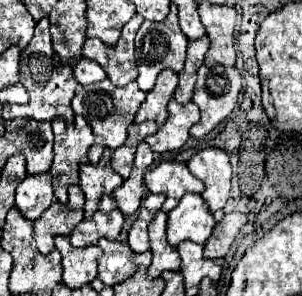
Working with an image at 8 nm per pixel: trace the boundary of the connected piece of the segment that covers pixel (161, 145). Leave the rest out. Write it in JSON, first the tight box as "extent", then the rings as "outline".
{"extent":[145,99,199,153],"outline":[[[171,99],[169,119],[159,127],[155,135],[149,135],[145,143],[153,149],[153,153],[175,151],[187,143],[189,129],[197,119],[199,119],[199,107],[195,103],[181,105],[175,99]]]}

